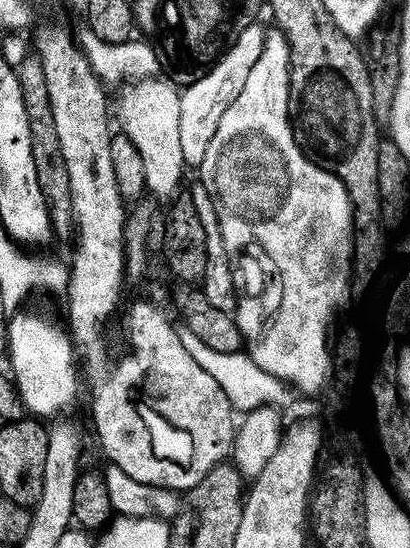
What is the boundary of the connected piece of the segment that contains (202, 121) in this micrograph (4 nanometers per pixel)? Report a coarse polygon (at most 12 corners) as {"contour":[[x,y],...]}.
{"contour":[[253,21],[180,91],[178,138],[199,168],[266,31]]}

